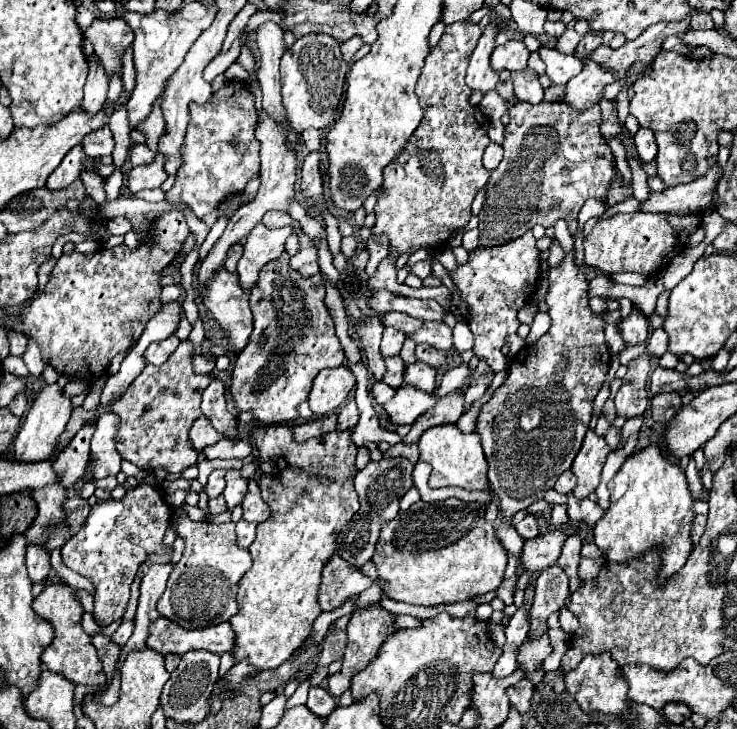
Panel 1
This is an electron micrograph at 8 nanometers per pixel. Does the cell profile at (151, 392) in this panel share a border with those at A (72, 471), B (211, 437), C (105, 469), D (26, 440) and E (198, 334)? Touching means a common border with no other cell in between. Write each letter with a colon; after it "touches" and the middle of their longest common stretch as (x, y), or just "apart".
A: touches (75, 434)
B: touches (188, 436)
C: touches (116, 432)
D: touches (62, 431)
E: touches (192, 344)

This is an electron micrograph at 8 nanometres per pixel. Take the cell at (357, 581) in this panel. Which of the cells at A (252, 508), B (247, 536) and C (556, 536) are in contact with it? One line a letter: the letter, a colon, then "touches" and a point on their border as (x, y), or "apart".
A: apart
B: apart
C: apart

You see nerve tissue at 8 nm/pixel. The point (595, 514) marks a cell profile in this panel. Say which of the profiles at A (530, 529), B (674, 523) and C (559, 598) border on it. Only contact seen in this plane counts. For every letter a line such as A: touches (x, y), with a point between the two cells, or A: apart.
A: apart
B: touches (598, 521)
C: apart

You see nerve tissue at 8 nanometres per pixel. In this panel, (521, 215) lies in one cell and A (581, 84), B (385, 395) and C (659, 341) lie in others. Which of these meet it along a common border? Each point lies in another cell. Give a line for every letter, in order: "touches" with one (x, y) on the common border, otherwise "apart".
A: touches (575, 108)
B: apart
C: apart

